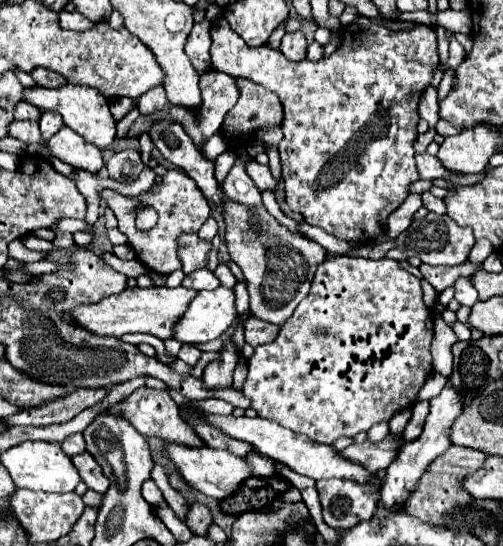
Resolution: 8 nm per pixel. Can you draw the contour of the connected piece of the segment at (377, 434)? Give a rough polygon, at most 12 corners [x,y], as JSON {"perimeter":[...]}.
{"perimeter":[[387,423],[371,427],[367,439],[381,443],[389,435]]}

